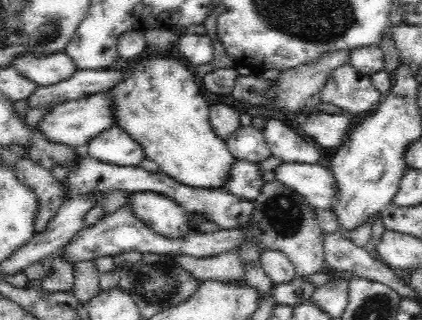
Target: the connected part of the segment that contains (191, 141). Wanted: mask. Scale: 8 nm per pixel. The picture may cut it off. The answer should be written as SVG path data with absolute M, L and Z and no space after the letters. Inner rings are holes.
M153 52L151 54L153 57L145 54L145 59L137 61L137 63L115 66L115 68L119 67L121 79L113 87L103 91L103 94L109 96L109 102L113 106L115 125L123 128L127 135L135 139L141 146L144 156L155 161L159 170L167 174L168 177L191 188L221 189L225 181L229 179L229 171L235 162L235 157L229 151L226 141L211 130L210 106L205 103L201 89L195 83L194 73L187 68L187 63L182 63L173 55L161 55Z

